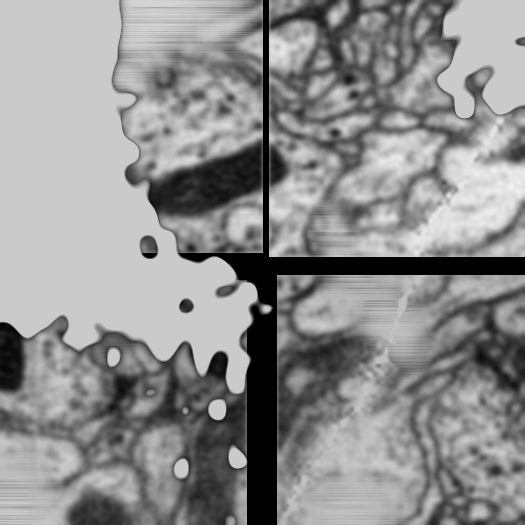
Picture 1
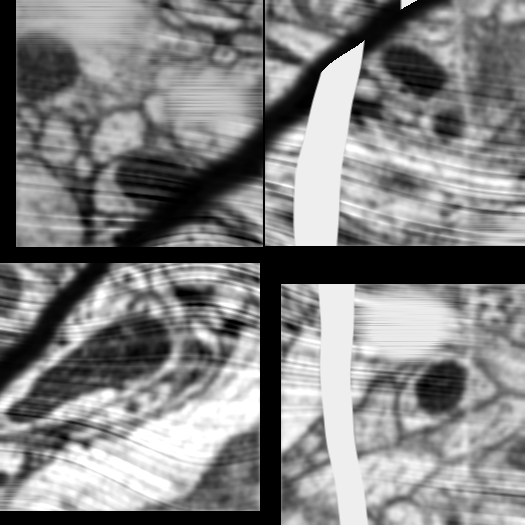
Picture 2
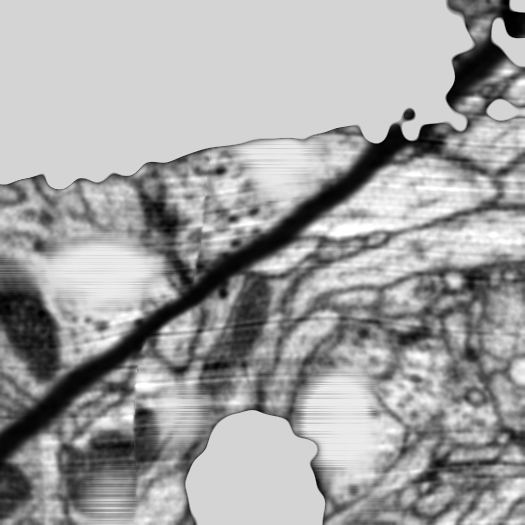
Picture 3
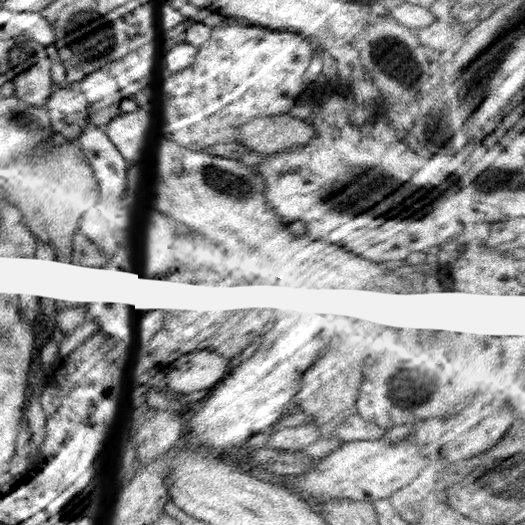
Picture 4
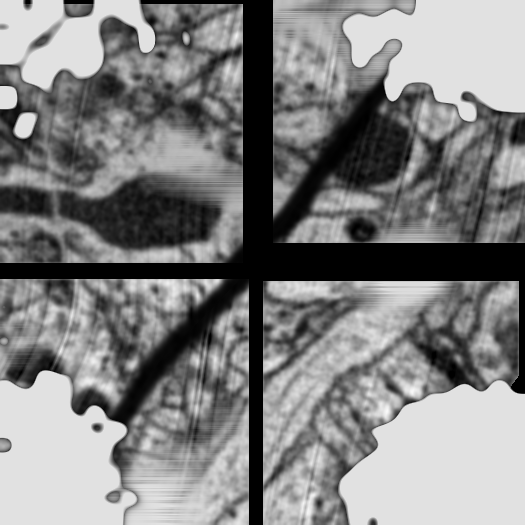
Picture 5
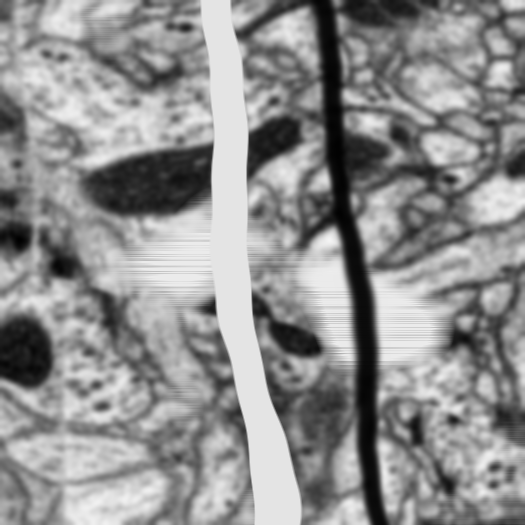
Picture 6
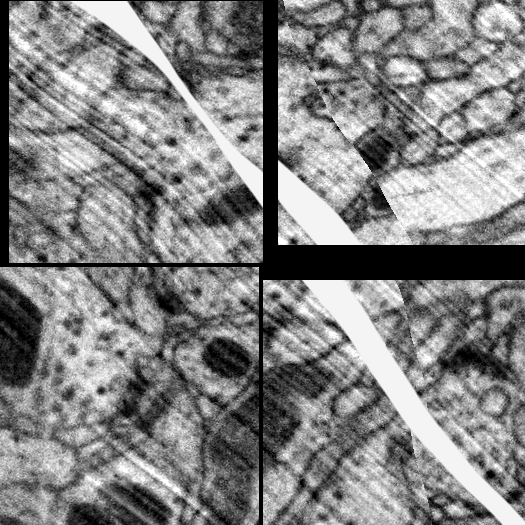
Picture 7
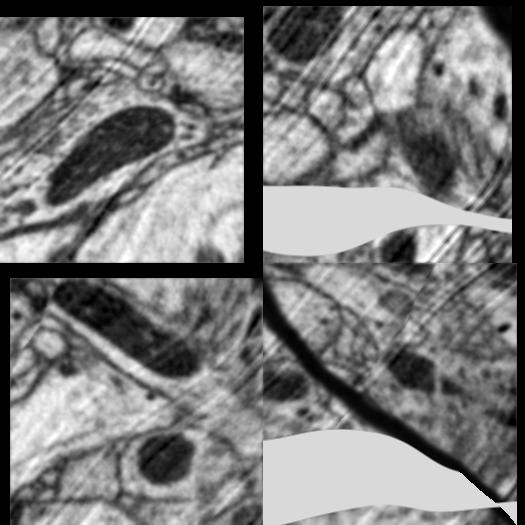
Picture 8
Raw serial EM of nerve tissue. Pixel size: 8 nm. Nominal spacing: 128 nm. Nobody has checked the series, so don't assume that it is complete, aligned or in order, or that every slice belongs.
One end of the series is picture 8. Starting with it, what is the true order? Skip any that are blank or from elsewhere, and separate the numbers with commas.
8, 2, 4, 5, 6, 1, 7, 3

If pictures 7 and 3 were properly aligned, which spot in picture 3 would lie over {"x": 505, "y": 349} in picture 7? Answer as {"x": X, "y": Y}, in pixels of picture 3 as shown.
{"x": 475, "y": 325}

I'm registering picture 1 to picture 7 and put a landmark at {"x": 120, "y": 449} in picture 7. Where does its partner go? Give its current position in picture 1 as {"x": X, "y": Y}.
{"x": 108, "y": 443}

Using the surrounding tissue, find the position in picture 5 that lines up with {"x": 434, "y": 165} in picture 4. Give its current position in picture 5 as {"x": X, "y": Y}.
{"x": 81, "y": 186}

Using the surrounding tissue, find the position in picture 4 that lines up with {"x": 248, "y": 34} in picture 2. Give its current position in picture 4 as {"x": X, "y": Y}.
{"x": 221, "y": 13}

